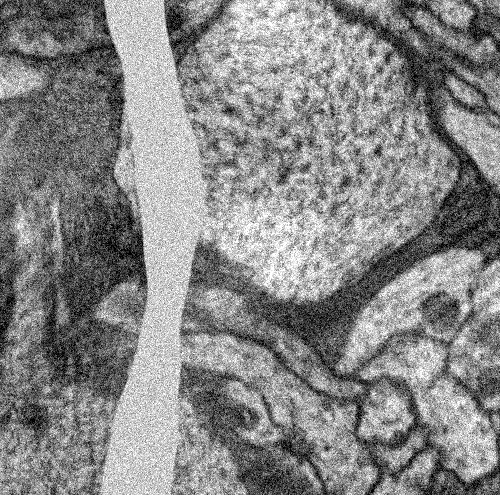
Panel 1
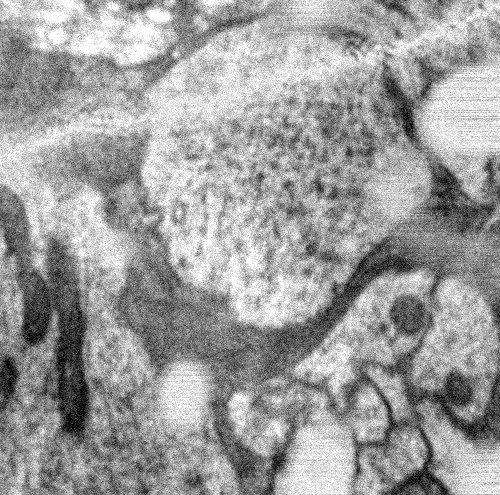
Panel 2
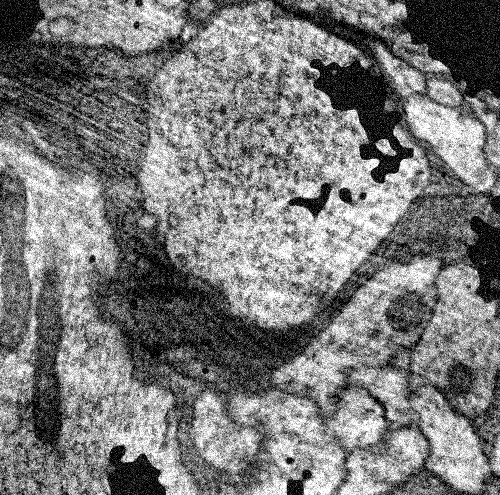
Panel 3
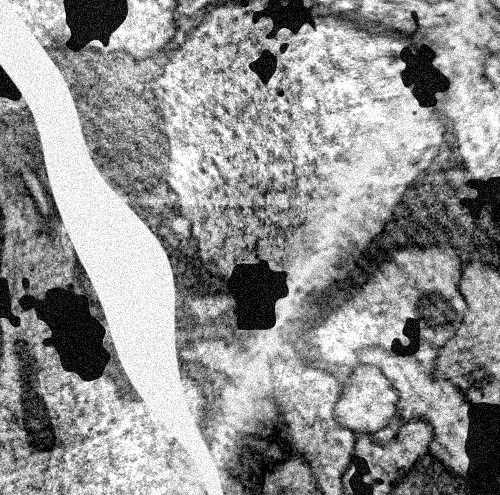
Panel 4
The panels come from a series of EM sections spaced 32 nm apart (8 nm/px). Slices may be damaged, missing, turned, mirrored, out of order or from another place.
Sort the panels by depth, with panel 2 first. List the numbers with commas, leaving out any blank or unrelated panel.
2, 3, 4, 1

